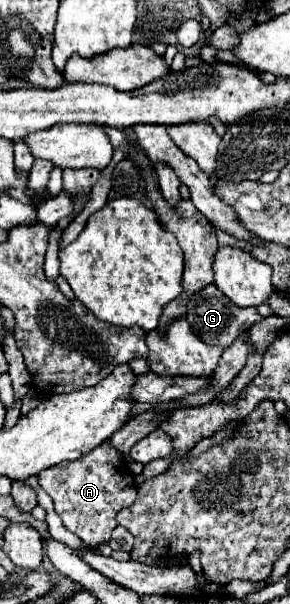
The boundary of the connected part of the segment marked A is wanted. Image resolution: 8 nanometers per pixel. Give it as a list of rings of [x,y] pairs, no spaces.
[[[108,441],[78,461],[68,461],[42,471],[38,483],[54,499],[54,509],[64,527],[78,535],[88,547],[98,547],[110,541],[110,533],[116,527],[116,513],[130,507],[136,499],[134,475],[130,473],[124,455]]]

